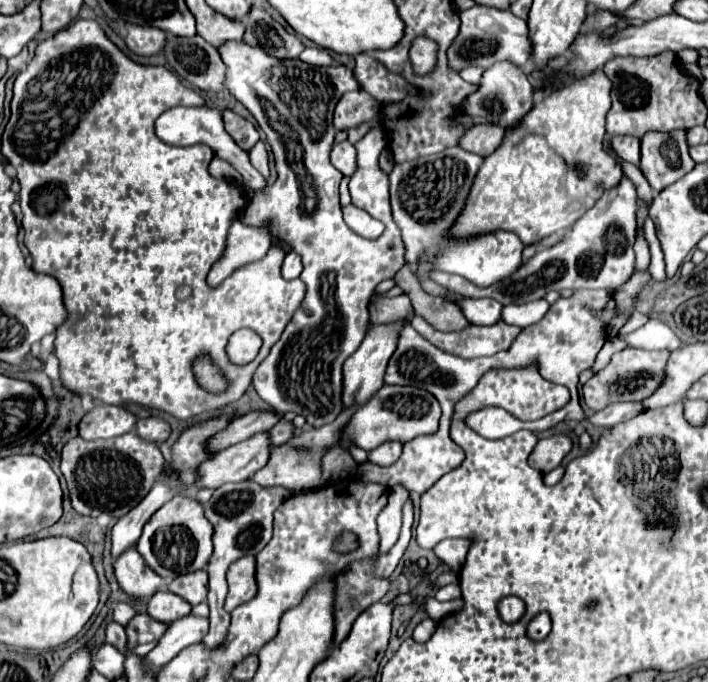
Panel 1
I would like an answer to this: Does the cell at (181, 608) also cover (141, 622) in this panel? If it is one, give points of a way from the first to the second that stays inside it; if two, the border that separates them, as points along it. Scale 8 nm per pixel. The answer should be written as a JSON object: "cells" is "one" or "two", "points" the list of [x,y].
{"cells":"two","points":[[144,609],[147,611],[147,614],[151,616],[151,618],[154,618],[156,621],[159,622],[164,622],[168,625]]}

